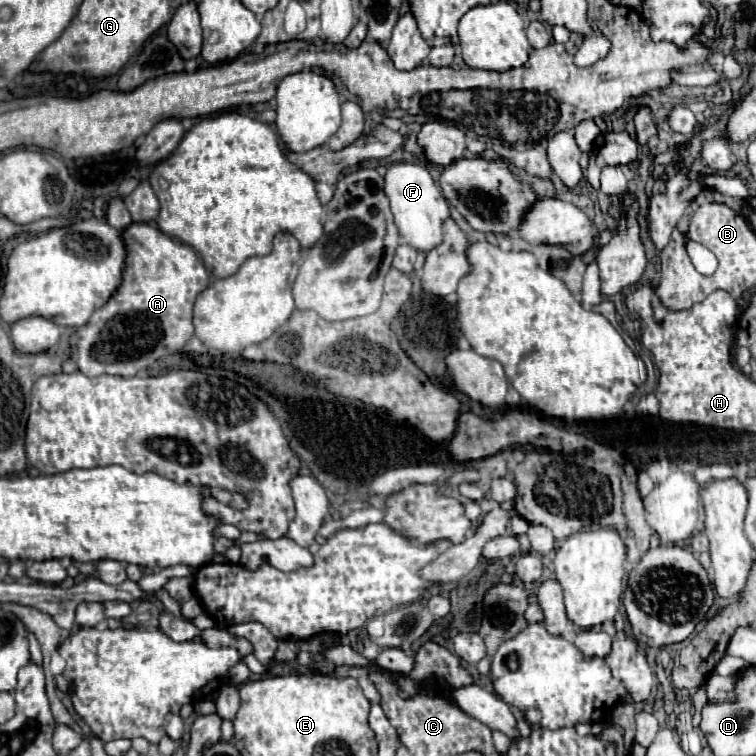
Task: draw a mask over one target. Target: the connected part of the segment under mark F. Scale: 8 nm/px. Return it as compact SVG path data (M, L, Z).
M391 164L385 174L385 196L391 202L391 212L395 216L395 224L405 244L421 252L429 252L441 242L441 224L445 218L449 218L449 206L423 164Z

